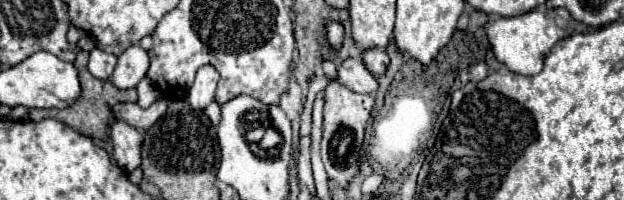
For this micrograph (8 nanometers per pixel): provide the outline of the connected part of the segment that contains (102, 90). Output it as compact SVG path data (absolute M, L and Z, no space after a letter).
M80 50L76 60L74 60L74 66L78 70L78 78L80 78L80 84L82 84L82 96L78 96L78 100L70 106L70 108L64 108L64 110L56 110L56 108L48 108L48 110L38 110L38 108L32 108L30 110L30 120L44 120L44 118L56 118L56 120L62 120L66 126L74 128L76 132L82 132L84 136L96 136L96 138L106 138L106 124L112 120L112 112L110 112L110 106L114 106L116 102L136 102L138 96L136 96L136 90L134 88L128 88L128 90L120 90L120 88L114 88L114 84L110 80L98 80L94 76L90 76L88 68L86 68L86 62L88 62L88 52L86 50Z

